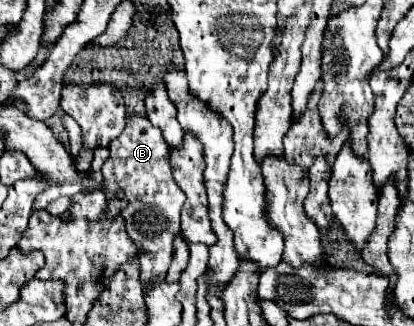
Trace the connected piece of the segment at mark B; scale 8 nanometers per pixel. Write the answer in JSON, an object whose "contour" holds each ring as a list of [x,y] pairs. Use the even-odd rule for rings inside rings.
{"contour":[[[132,115],[120,137],[110,143],[110,157],[102,167],[104,183],[108,193],[124,189],[128,207],[122,209],[128,235],[142,245],[144,255],[140,255],[140,281],[144,291],[152,289],[156,281],[166,277],[168,265],[172,261],[172,241],[180,233],[180,211],[186,201],[184,191],[176,185],[172,177],[172,167],[168,161],[170,147],[166,145],[158,127],[140,115]]]}

